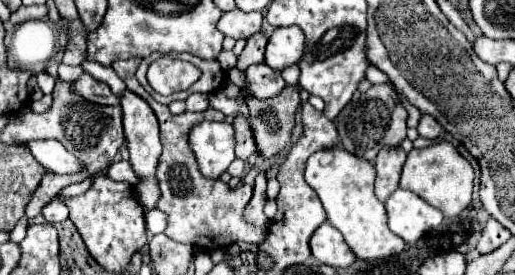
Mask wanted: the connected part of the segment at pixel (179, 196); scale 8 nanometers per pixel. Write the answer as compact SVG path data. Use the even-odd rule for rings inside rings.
M129 58L129 60L117 60L113 64L113 70L119 74L119 78L125 82L129 90L139 94L141 98L147 100L147 104L155 110L155 116L161 126L161 144L163 144L163 154L159 158L159 186L161 186L161 200L157 208L167 214L167 228L165 234L177 242L191 244L191 246L203 246L207 250L217 250L225 248L235 242L249 242L249 244L259 244L263 238L267 238L267 230L249 228L249 222L243 218L243 210L251 200L253 188L243 184L239 188L229 188L229 184L223 184L221 180L209 180L199 174L199 168L195 166L195 158L191 154L191 148L187 146L187 130L201 120L215 120L223 122L223 114L209 108L205 112L185 112L179 116L173 116L165 104L159 104L157 100L151 98L151 94L145 92L145 88L137 82L135 70L139 66L141 58Z

